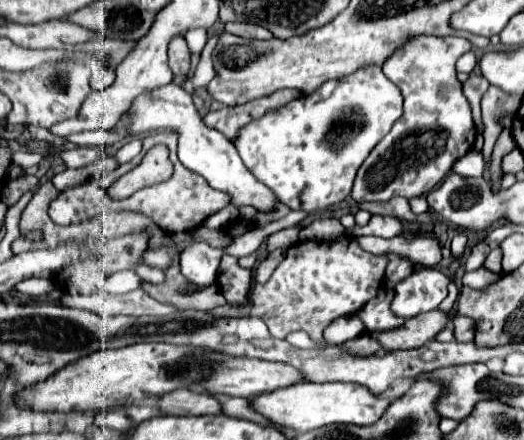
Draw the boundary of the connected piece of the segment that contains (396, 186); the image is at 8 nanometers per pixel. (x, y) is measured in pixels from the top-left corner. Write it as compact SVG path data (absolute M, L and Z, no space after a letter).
M413 36L405 44L401 44L393 56L383 62L385 76L397 84L401 90L405 104L403 116L393 124L391 132L371 150L367 160L361 164L351 196L355 202L371 202L371 200L391 200L395 196L415 198L431 192L449 172L451 166L465 156L477 138L477 130L471 118L471 106L463 96L461 82L457 80L455 62L461 54L469 52L471 44L459 36Z

